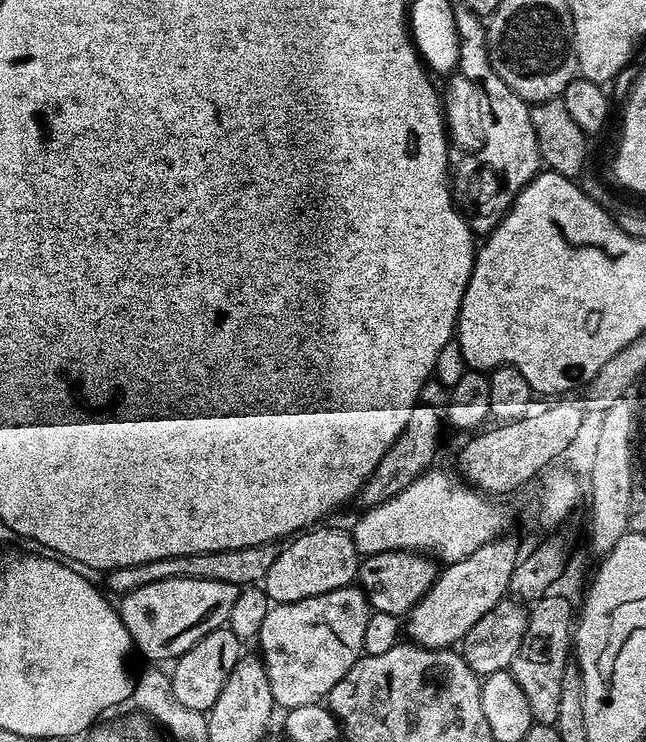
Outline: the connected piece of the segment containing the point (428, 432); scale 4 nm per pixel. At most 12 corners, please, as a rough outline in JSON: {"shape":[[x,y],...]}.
{"shape":[[410,410],[404,433],[354,497],[367,510],[428,471],[441,413]]}

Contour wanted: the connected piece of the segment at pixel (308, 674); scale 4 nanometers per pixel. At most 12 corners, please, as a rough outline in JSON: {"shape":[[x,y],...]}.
{"shape":[[356,586],[269,607],[258,655],[281,709],[364,655]]}

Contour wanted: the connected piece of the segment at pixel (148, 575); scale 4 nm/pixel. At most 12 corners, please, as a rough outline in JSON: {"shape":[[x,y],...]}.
{"shape":[[281,545],[171,556],[114,568],[123,594],[174,578],[256,586]]}

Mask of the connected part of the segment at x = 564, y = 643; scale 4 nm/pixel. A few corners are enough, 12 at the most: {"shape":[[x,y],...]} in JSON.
{"shape":[[574,604],[528,608],[511,673],[537,724],[555,724]]}

